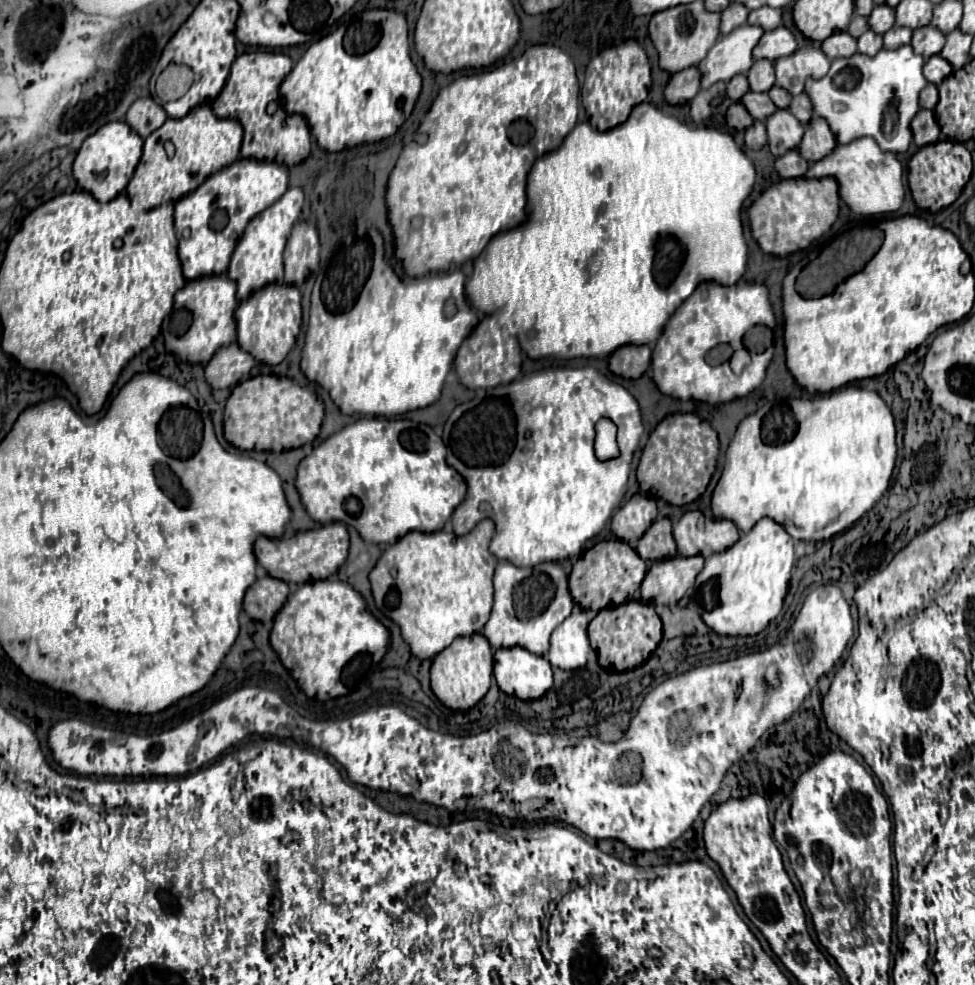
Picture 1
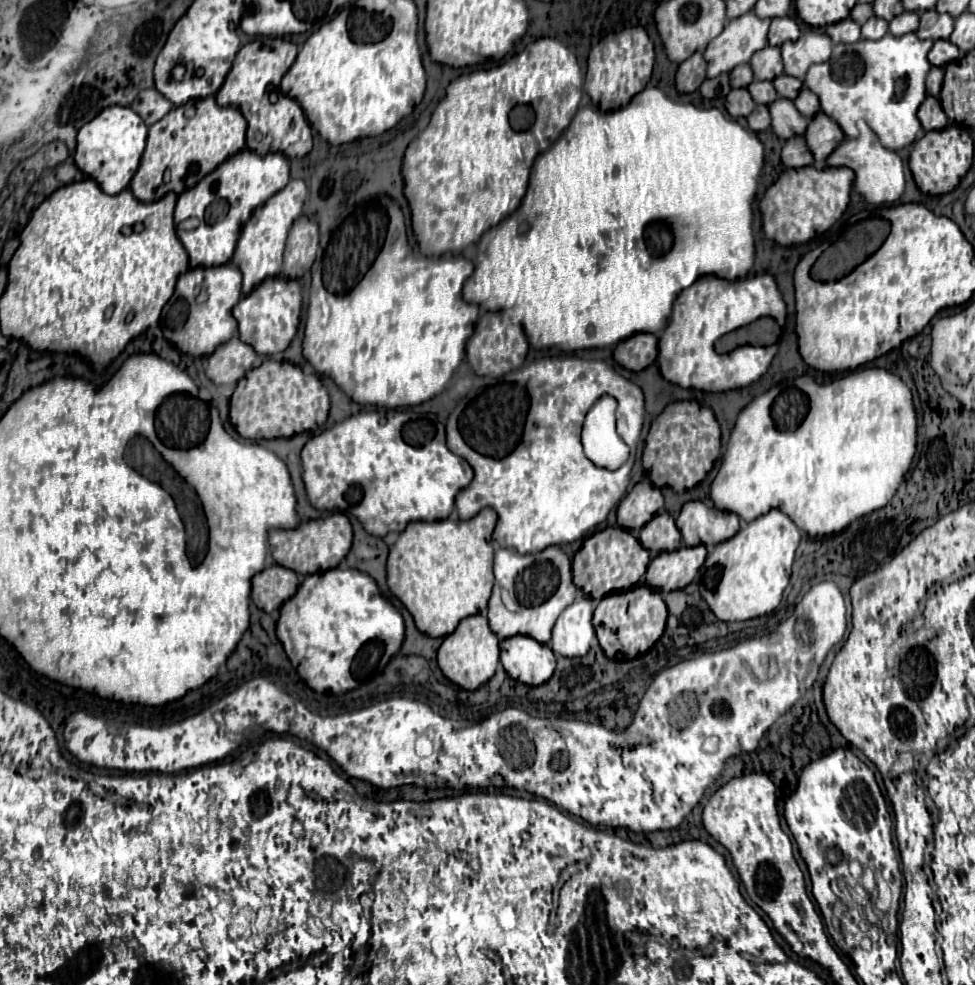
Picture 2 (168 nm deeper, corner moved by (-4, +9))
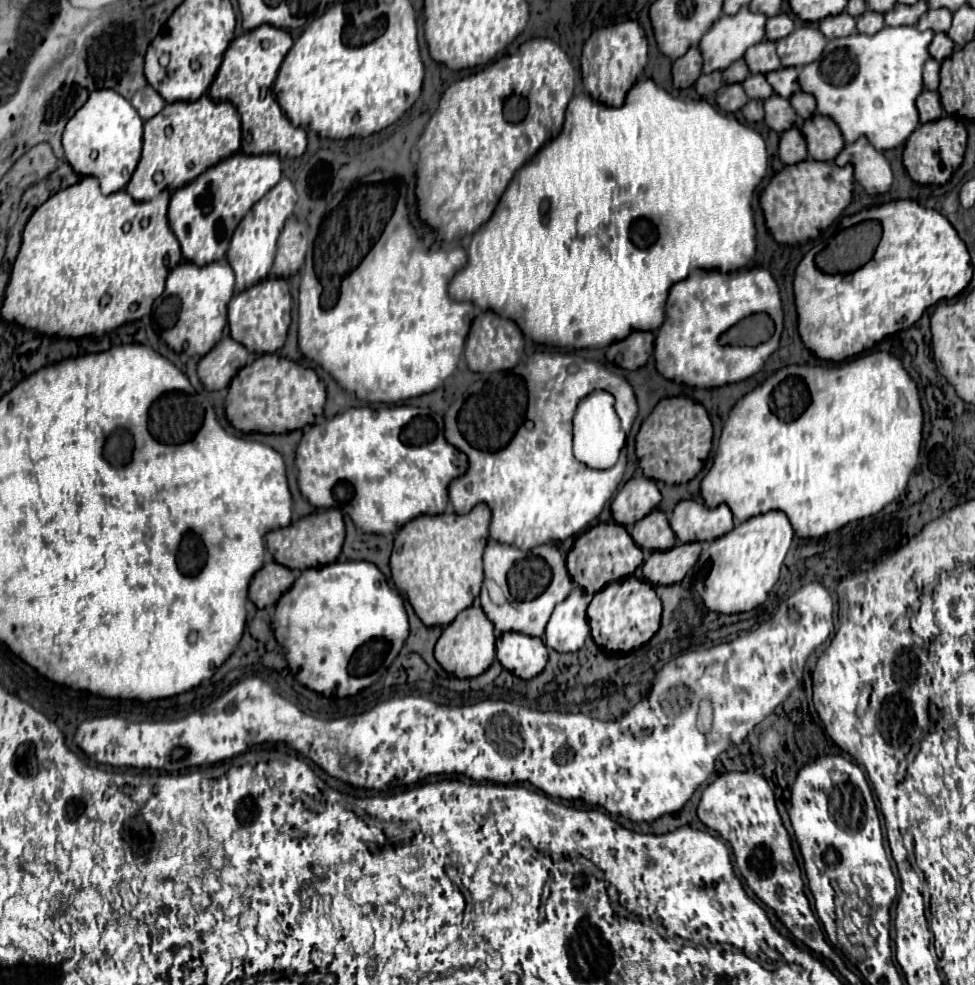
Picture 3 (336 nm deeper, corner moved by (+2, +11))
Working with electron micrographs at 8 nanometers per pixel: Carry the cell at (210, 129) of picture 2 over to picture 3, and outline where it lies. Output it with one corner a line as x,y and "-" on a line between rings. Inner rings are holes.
202,95
194,103
184,103
184,101
168,103
156,117
152,117
144,123
142,157
140,157
140,163
138,163
126,191
136,201
150,201
164,189
174,193
176,189
180,189
188,181
196,179
200,173
204,173
206,169
210,169
218,161
240,151
240,141
242,141
240,119
238,119
238,113
230,101
214,101
210,95

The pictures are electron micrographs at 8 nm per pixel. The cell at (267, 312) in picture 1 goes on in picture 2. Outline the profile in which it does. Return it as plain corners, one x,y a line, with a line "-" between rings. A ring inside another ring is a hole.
272,277
262,281
250,295
240,299
240,303
234,307
234,317
238,321
240,339
244,343
252,345
256,353
274,355
282,353
296,335
300,323
300,311
302,311
300,285
294,279

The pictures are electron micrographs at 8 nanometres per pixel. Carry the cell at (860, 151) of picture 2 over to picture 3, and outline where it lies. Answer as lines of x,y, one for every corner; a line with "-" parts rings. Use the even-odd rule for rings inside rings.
860,137
858,141
846,145
834,163
850,163
854,167
856,181
860,181
870,195
886,193
892,185
892,169
888,159
880,151
876,151
866,137

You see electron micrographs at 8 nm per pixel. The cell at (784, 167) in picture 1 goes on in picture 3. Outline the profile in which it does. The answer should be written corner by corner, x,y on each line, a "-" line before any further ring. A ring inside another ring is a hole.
796,127
784,131
780,137
780,161
786,165
794,165
804,159
808,159
804,135

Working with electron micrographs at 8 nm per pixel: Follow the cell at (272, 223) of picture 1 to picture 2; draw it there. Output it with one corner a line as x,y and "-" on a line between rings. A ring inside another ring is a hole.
292,179
282,191
278,191
274,197
270,197
248,219
246,227
242,229
240,241
236,245
234,257
232,257
232,263
242,271
242,277
244,277
244,281
242,281
244,295
248,295
264,279
276,277
282,271
284,243
286,243
286,237
288,237
288,231
290,231
294,219
302,213
302,205
304,205
306,195
308,195
306,183
302,179

